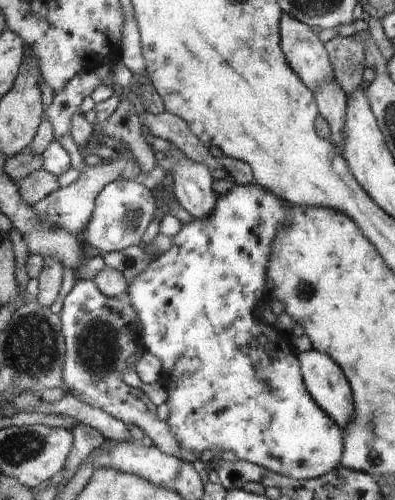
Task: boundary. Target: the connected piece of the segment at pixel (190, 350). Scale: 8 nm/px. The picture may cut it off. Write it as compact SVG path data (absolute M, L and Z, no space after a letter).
M256 182L247 185L234 183L230 192L218 196L216 206L208 218L195 219L182 225L182 228L172 237L172 246L160 253L156 260L148 263L148 268L140 272L129 283L127 293L130 296L130 304L133 305L134 312L140 320L141 343L144 351L162 362L163 374L159 383L168 393L166 402L170 408L170 414L165 422L170 426L178 444L181 445L180 459L193 463L199 457L211 456L216 452L234 452L239 460L251 462L276 474L304 482L320 478L334 471L334 468L338 468L340 458L342 458L342 434L340 434L340 426L322 410L306 388L299 356L301 350L294 348L294 344L286 340L284 332L282 334L282 331L277 331L273 325L262 320L262 305L269 302L266 276L268 275L270 252L272 252L271 246L278 232L281 232L282 226L286 224L286 218L289 216L288 205L290 204Z

